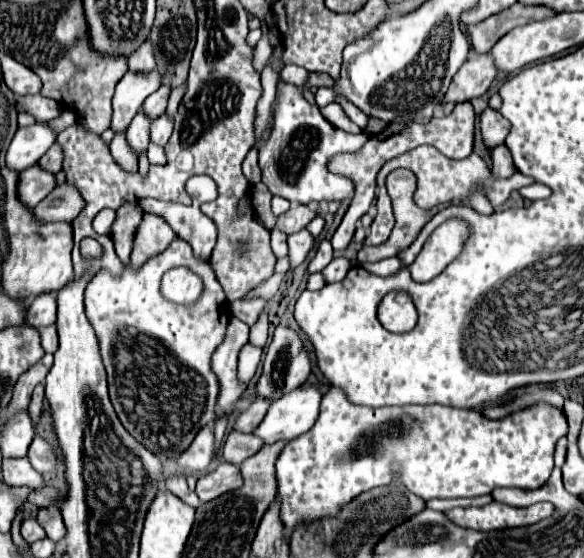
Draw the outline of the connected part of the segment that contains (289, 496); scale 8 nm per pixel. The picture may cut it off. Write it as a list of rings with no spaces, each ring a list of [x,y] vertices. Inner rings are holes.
[[[330,388],[330,392],[322,398],[316,424],[310,428],[310,432],[288,442],[282,448],[280,458],[276,460],[280,520],[284,524],[286,538],[290,538],[298,526],[310,526],[320,518],[338,516],[338,512],[362,492],[368,492],[382,484],[390,484],[392,460],[402,466],[402,478],[406,478],[406,488],[422,500],[474,498],[492,494],[494,488],[536,490],[550,478],[550,472],[554,468],[554,446],[562,436],[566,436],[566,432],[568,424],[564,412],[546,402],[538,402],[492,422],[478,410],[464,410],[440,404],[410,404],[386,408],[356,406],[348,402],[340,388]],[[522,446],[526,446],[524,452],[520,452]]]

